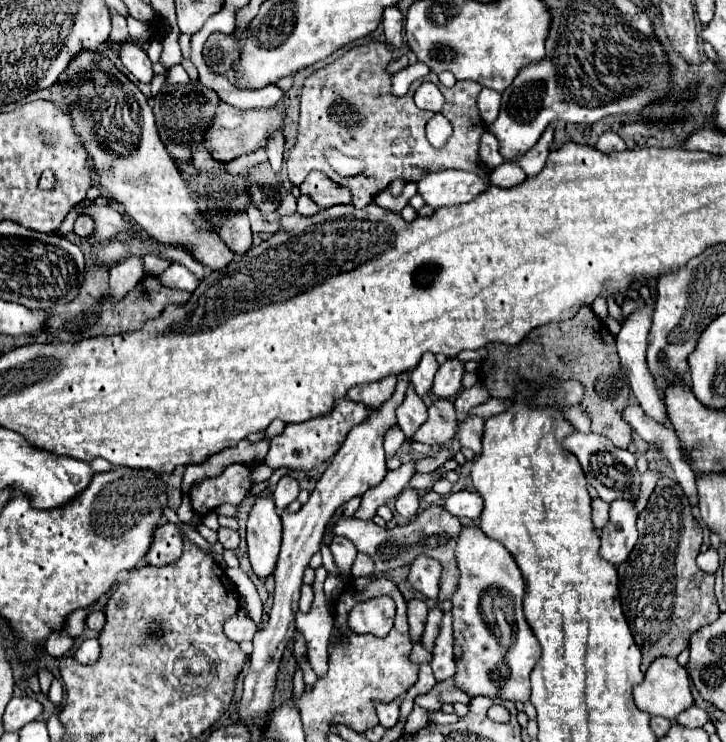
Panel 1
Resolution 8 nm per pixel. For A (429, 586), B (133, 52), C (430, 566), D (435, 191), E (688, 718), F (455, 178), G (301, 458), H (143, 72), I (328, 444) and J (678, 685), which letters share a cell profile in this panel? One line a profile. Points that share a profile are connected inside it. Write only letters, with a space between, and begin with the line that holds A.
A C
B H
D F
E
G I
J

